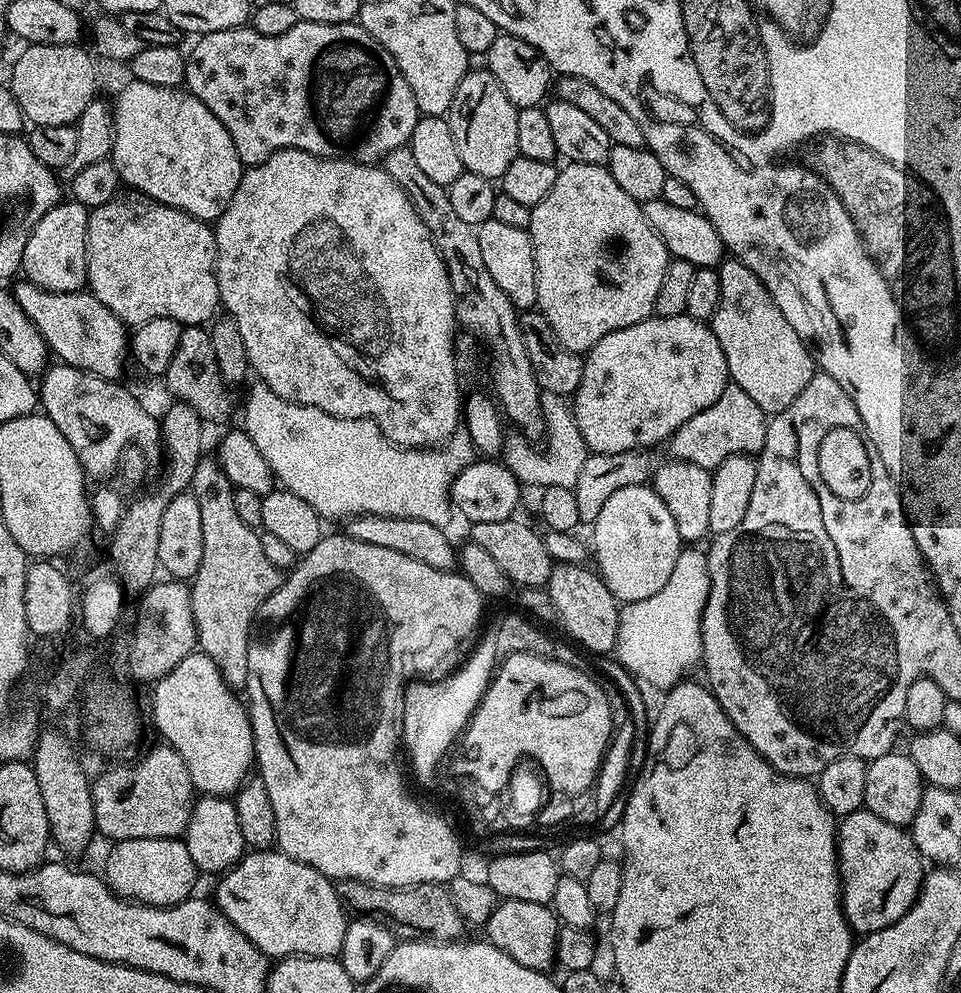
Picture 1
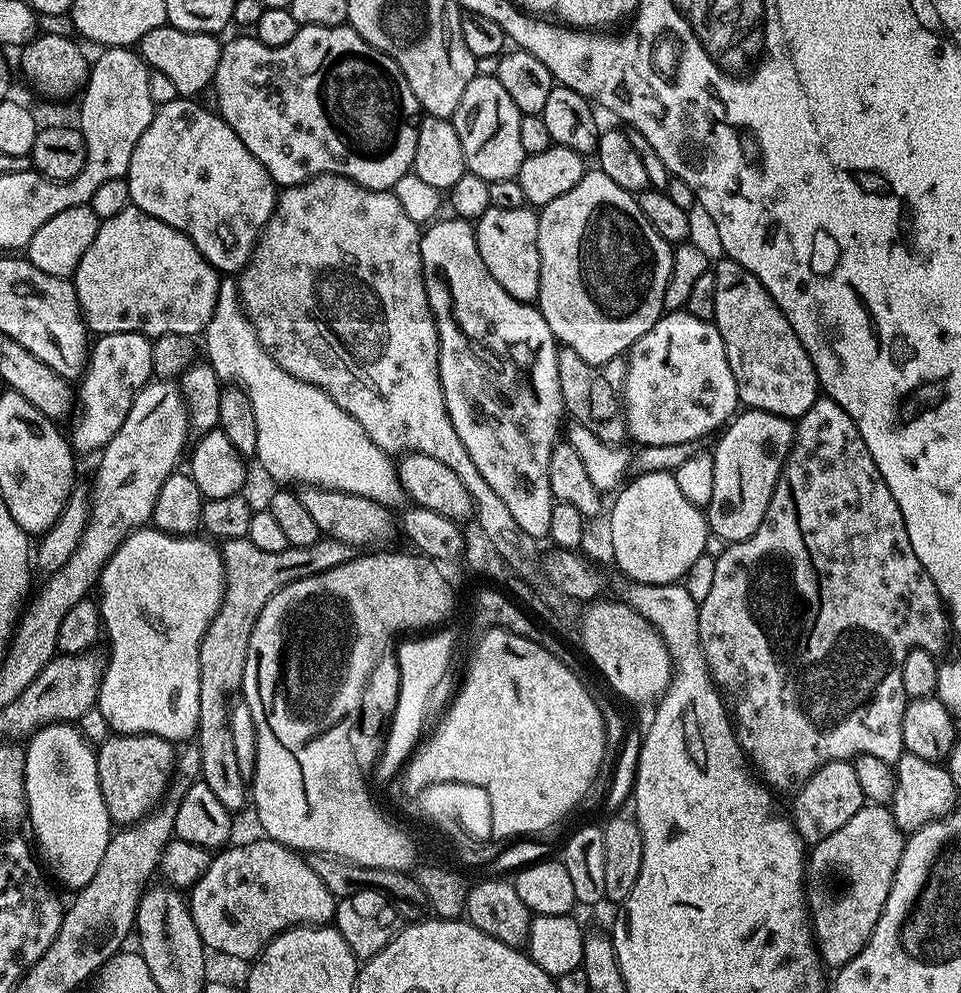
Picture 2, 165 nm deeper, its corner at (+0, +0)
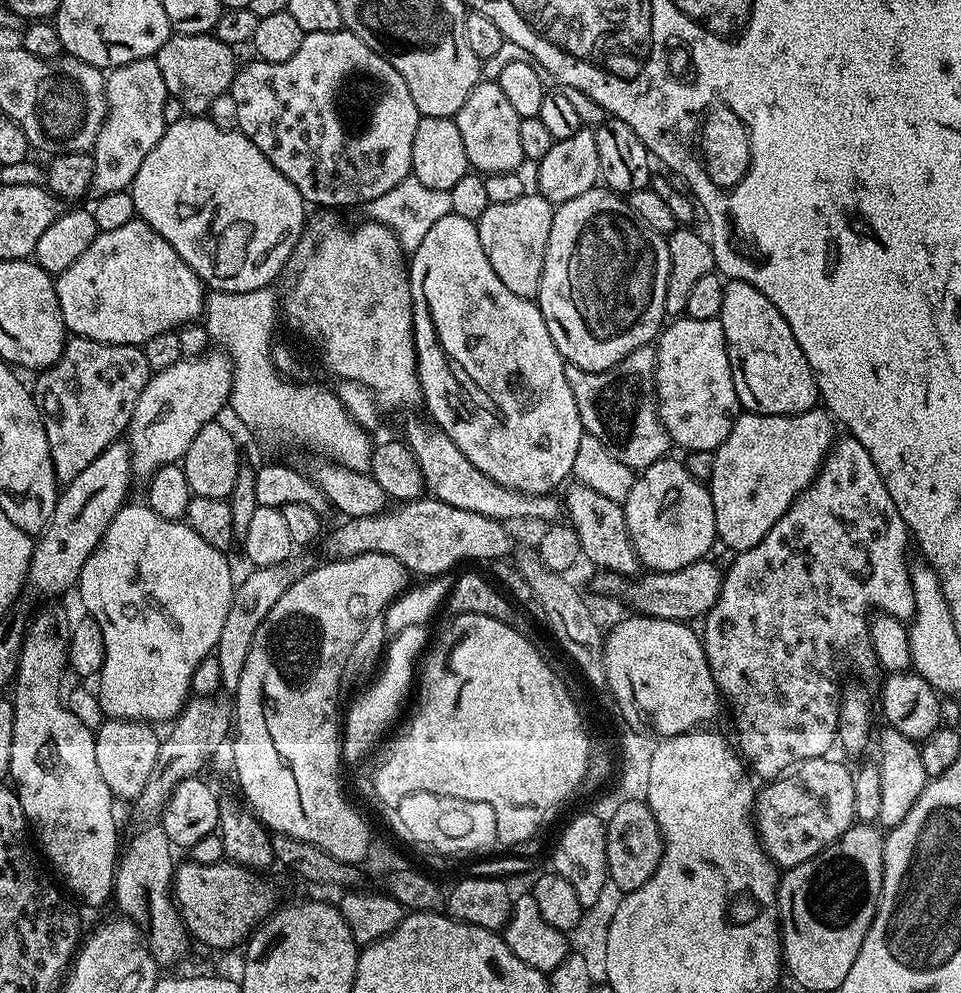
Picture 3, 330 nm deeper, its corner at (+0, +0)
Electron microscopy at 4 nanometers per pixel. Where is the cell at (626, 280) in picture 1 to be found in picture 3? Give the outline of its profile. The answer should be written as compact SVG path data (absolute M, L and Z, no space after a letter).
M597 186L586 190L586 194L578 194L578 198L570 198L570 202L555 205L538 303L542 318L546 318L546 330L550 330L560 355L567 363L587 372L606 372L626 354L643 344L652 344L666 320L664 303L669 274L667 239L632 215L627 199L607 187Z

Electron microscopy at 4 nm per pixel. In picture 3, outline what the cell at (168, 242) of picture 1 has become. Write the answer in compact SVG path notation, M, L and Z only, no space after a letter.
M139 218L118 226L118 230L97 231L86 254L54 280L58 306L62 310L65 329L72 336L84 336L103 344L134 344L143 346L154 334L162 334L191 325L203 313L206 288L200 279L182 262L178 250Z

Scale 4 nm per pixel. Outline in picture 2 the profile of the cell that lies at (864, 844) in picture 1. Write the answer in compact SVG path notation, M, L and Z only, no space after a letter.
M868 802L858 810L858 814L854 814L854 818L850 818L850 822L846 822L846 826L838 826L834 834L822 838L811 849L806 860L806 899L810 905L817 947L823 963L829 969L839 970L850 963L860 953L862 946L866 946L870 934L874 934L874 926L878 926L886 898L890 898L890 886L902 858L905 839L905 833L894 822L891 807Z

